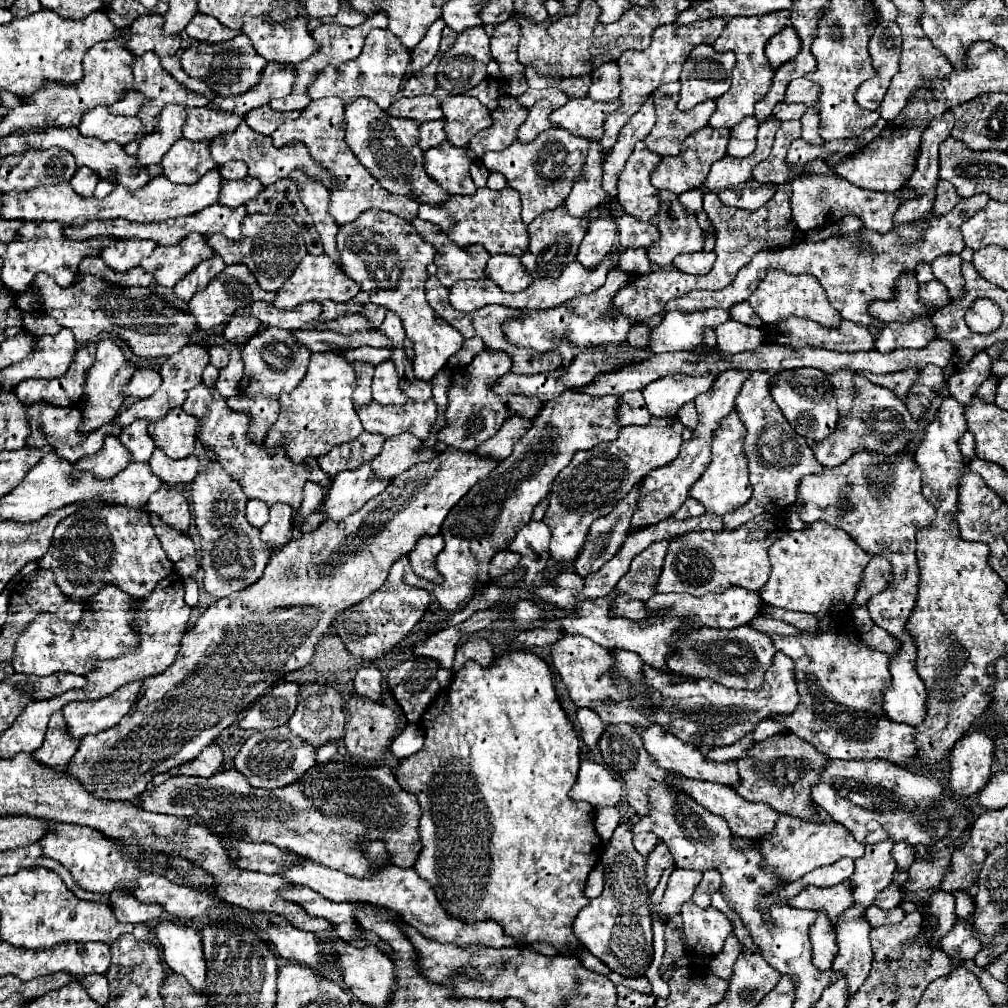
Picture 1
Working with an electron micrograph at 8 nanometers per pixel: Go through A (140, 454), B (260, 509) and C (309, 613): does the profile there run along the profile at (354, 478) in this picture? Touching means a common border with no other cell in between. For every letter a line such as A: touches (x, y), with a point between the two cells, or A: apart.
A: apart
B: apart
C: touches (361, 506)

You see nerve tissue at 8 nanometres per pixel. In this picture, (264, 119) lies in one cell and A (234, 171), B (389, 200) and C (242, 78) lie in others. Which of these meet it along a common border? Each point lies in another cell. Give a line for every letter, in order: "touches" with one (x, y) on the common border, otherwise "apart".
A: apart
B: touches (287, 120)
C: apart

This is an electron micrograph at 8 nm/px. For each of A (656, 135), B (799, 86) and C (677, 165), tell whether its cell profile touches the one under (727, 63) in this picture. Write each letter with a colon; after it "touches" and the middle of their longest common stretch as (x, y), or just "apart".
A: touches (694, 105)
B: apart
C: apart

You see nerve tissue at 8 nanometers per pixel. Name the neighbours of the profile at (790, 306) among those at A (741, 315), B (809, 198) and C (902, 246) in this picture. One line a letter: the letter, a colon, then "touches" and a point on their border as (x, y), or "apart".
A: touches (755, 312)
B: apart
C: touches (801, 273)

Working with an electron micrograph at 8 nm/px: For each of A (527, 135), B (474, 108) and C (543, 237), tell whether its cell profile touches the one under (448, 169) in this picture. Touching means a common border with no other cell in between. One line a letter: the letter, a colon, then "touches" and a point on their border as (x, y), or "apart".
A: apart
B: touches (453, 144)
C: apart

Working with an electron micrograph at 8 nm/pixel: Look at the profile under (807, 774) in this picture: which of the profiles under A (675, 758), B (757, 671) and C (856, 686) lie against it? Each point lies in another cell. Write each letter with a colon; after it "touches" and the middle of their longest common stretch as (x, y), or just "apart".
A: touches (740, 774)
B: apart
C: touches (810, 743)

